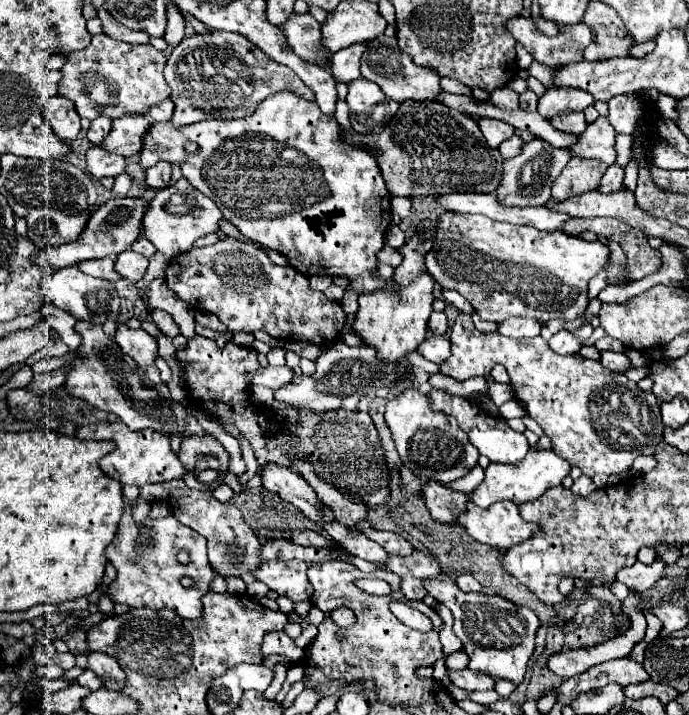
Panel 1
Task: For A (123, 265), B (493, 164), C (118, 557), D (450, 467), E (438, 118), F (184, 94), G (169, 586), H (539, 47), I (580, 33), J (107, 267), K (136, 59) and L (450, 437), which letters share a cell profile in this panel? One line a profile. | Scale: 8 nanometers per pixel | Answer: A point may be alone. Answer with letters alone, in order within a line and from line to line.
A
B E
C G
D L
F
H I
J
K

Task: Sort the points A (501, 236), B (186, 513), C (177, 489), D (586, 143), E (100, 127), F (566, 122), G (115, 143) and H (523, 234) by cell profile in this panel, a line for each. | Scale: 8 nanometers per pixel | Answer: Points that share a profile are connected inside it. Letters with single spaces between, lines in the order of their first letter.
A H
B C
D
E
F
G

